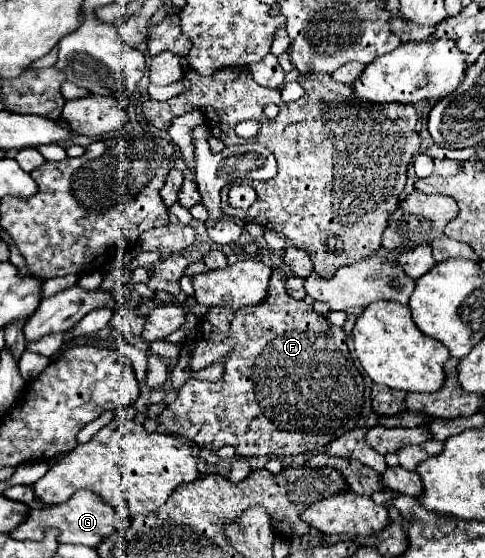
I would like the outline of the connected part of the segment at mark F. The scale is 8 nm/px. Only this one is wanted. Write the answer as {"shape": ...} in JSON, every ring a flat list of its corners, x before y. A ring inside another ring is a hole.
{"shape":[[272,271,268,297,260,305,236,311,226,307,208,309,196,333,196,349,190,357,190,369,198,371,222,361,226,355,224,377,220,383,190,377,180,387,178,399,160,415,160,425,164,425,166,431,214,451,232,445,240,457,288,457,322,447,354,427,364,403,364,381,350,357,346,333,340,327,330,325,312,309,312,305,292,299,284,291,284,281,284,273]]}

